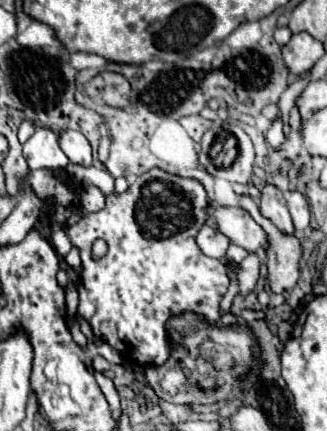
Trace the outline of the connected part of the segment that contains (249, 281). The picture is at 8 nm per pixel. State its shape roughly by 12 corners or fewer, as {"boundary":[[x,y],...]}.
{"boundary":[[257,255],[239,265],[239,291],[253,291],[259,277]]}

